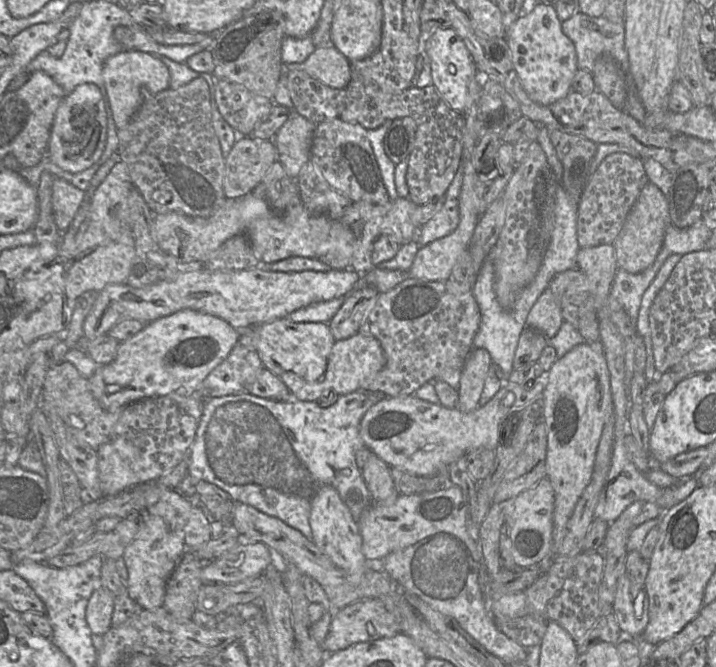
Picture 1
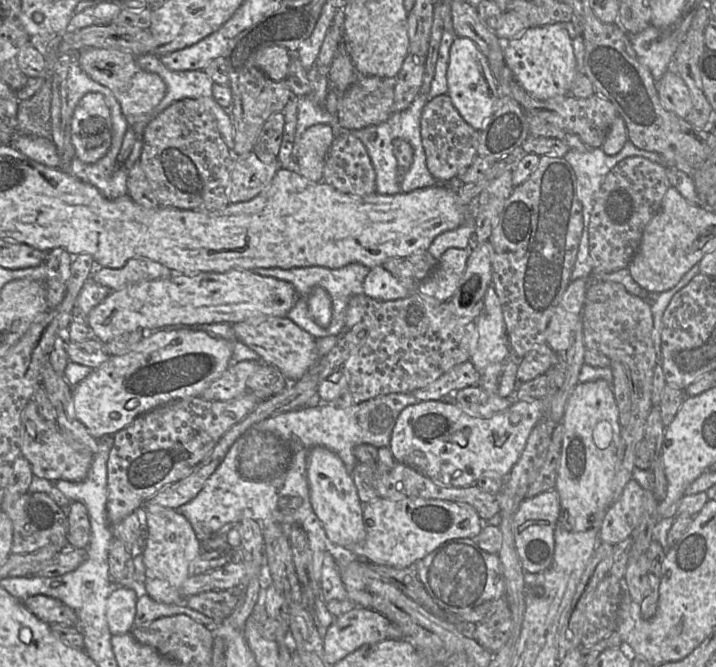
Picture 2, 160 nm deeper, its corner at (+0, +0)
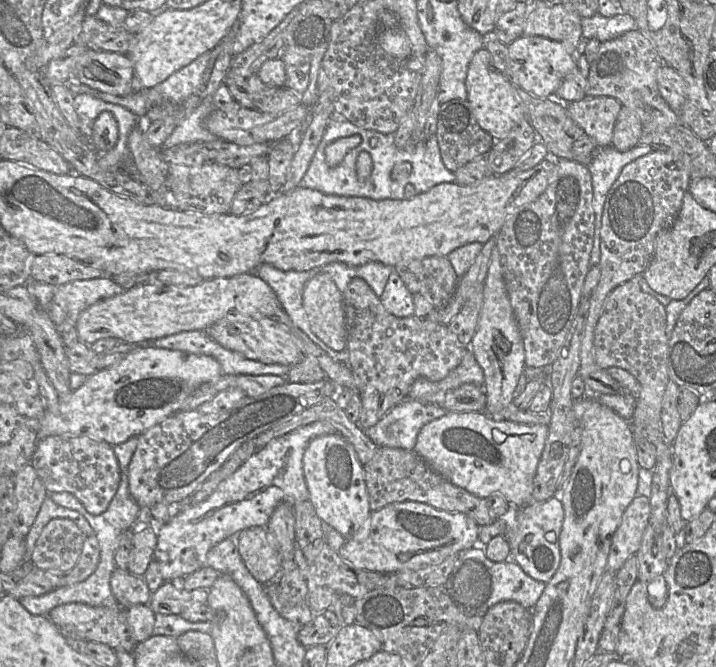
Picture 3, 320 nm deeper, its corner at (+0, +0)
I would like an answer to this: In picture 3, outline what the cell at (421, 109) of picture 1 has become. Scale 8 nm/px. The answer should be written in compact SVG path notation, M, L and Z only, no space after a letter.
M453 99L440 105L435 134L445 167L456 172L466 163L485 156L493 147L496 139L483 130L467 99Z

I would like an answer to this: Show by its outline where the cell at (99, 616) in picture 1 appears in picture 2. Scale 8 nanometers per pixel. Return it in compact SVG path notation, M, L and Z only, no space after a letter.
M114 586L106 608L106 618L112 635L130 633L135 627L137 600L138 594L130 586Z

